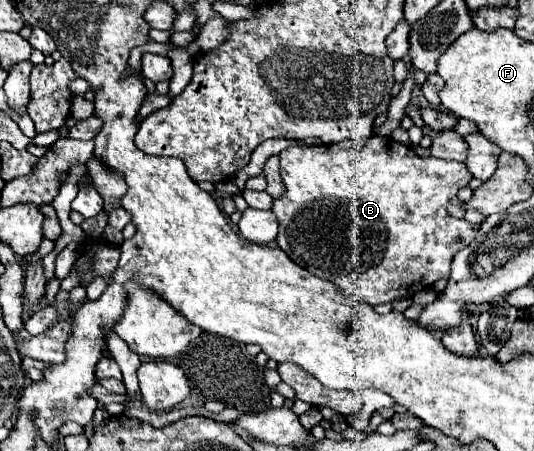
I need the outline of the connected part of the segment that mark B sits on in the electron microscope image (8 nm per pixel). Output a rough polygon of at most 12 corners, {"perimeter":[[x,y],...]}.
{"perimeter":[[390,138],[280,152],[276,244],[348,298],[450,276],[464,162]]}

